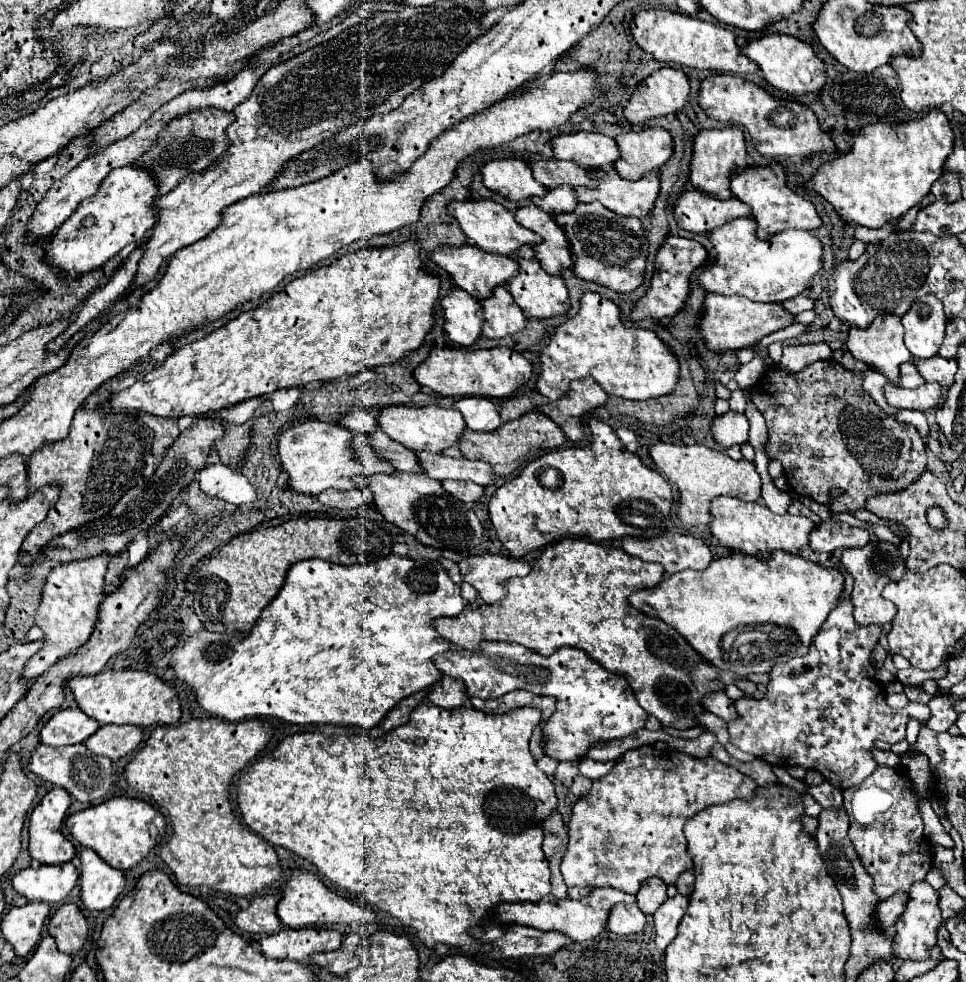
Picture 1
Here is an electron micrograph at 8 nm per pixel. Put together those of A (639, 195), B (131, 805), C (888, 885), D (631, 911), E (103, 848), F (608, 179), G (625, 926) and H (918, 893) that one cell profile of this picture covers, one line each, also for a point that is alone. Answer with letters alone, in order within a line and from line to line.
A F
B E
C
D G
H

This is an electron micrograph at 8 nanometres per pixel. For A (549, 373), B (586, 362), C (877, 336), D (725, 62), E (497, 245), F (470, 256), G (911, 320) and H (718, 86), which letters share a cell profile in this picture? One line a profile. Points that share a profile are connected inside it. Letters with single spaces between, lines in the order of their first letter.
A B
C
D
E
F
G
H

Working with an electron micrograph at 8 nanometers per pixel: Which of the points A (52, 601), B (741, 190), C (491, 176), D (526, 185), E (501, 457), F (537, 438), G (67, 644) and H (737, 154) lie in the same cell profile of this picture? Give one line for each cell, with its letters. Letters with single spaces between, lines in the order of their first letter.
A G
B
C D
E F
H

